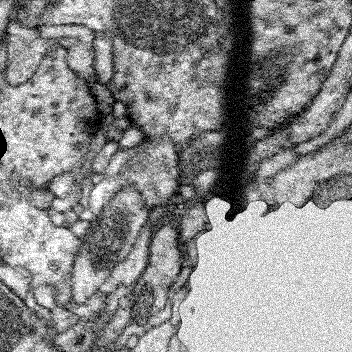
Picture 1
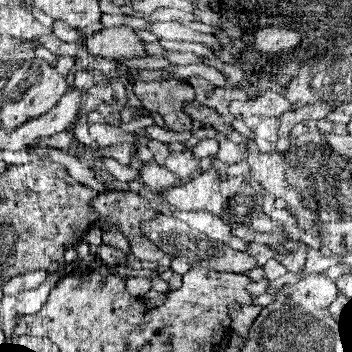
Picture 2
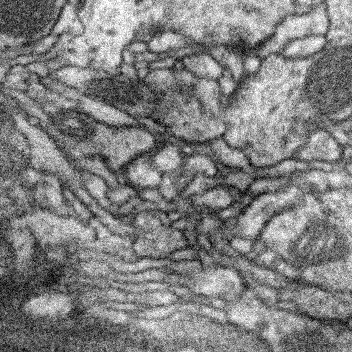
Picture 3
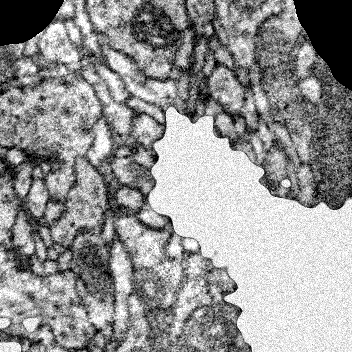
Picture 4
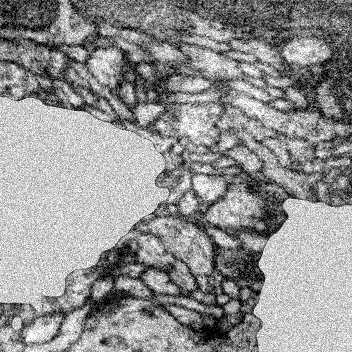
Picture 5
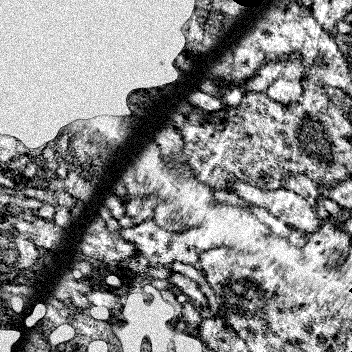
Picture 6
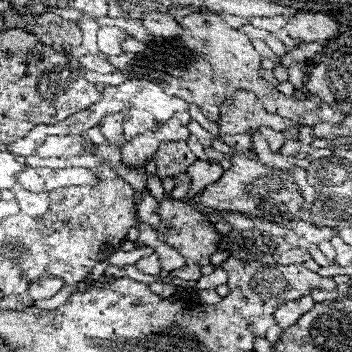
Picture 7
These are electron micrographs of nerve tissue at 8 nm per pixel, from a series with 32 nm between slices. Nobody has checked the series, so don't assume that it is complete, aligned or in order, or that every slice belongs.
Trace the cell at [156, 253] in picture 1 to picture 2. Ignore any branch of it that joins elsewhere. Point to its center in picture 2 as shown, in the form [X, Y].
[232, 200]

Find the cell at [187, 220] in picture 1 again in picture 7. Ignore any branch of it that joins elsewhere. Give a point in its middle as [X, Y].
[182, 187]

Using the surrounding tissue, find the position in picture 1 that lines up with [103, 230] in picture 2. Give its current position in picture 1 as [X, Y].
[135, 149]

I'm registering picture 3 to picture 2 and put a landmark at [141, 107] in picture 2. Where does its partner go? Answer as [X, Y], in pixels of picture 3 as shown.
[182, 227]

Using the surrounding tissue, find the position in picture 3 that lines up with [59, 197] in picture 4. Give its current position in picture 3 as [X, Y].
[195, 90]

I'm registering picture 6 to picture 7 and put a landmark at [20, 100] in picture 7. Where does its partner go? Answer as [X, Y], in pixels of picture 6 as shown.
[282, 305]

